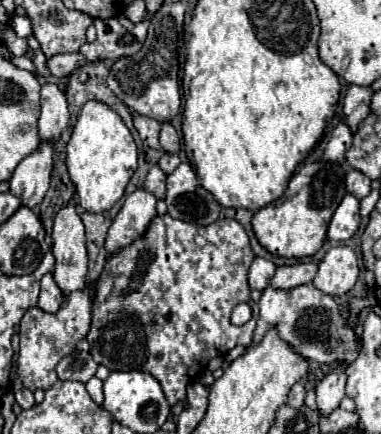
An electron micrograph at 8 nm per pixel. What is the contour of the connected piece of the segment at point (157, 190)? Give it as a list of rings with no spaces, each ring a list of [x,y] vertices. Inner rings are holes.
[[[154,164],[144,180],[144,188],[152,192],[156,198],[164,198],[166,194],[166,174],[160,170],[158,164]]]

